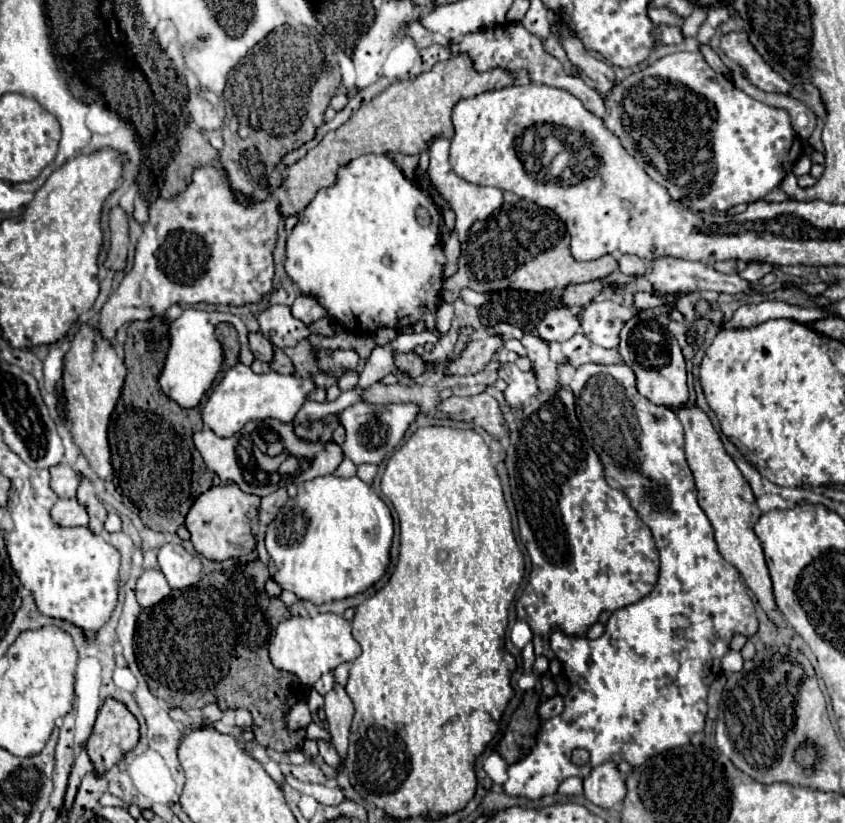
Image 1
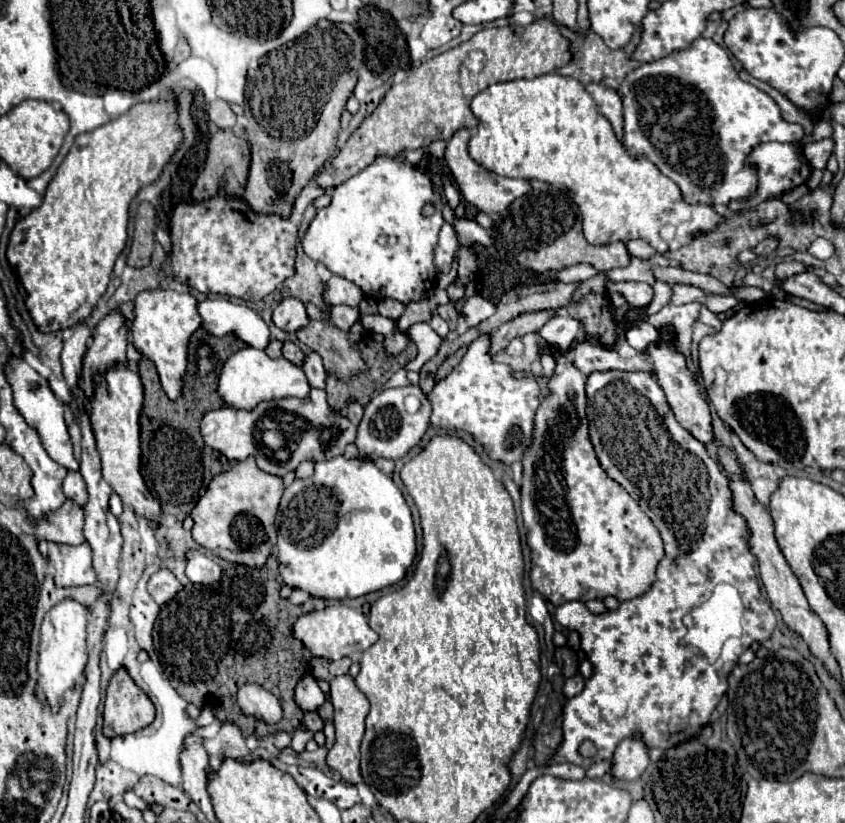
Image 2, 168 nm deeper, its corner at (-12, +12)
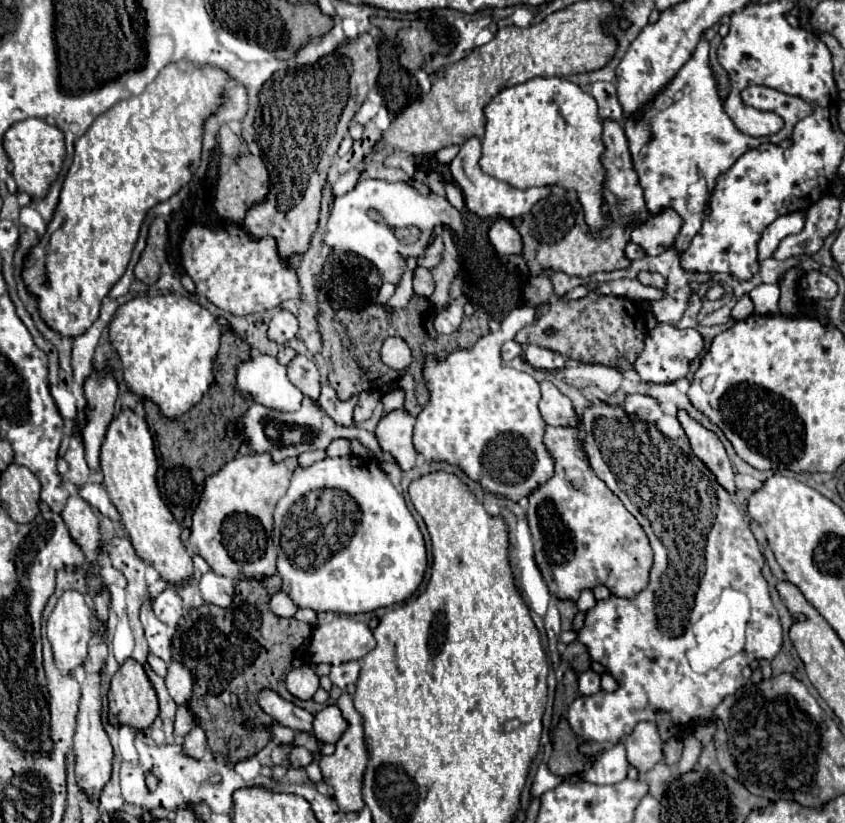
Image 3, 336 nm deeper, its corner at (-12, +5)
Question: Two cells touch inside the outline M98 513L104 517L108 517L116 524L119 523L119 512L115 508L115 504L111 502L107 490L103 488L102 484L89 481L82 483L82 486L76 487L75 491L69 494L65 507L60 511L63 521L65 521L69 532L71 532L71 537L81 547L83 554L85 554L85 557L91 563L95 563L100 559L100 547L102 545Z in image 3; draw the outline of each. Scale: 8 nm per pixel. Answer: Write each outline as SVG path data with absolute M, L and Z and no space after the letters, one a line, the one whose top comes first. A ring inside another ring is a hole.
M86 482L82 486L76 487L74 493L79 494L85 501L89 502L96 513L104 517L108 517L114 523L119 523L120 516L115 508L115 504L111 502L107 490L102 484Z
M74 492L69 494L65 507L60 511L71 537L81 547L88 561L95 563L100 558L102 535L98 513L83 497Z

